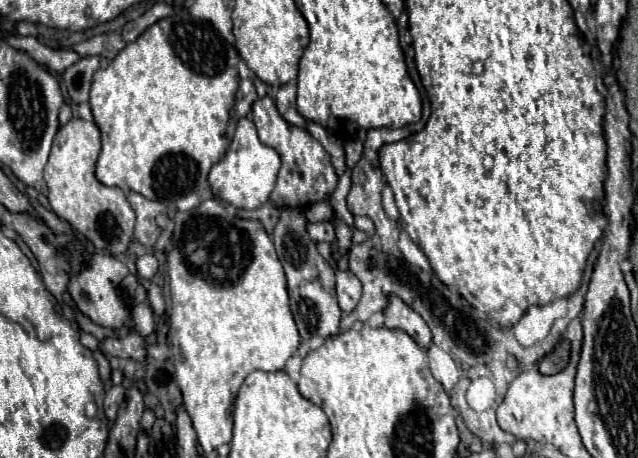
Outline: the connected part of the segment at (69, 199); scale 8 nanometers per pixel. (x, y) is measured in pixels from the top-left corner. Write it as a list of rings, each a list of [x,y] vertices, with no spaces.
[[[72,118],[54,138],[50,160],[44,170],[48,184],[50,208],[64,218],[74,230],[84,234],[96,250],[120,256],[126,252],[134,236],[134,210],[120,188],[104,186],[94,176],[94,166],[100,154],[100,132],[94,122]]]

